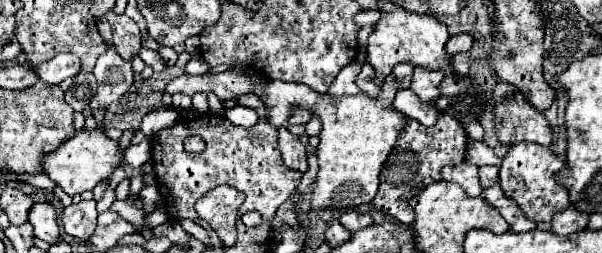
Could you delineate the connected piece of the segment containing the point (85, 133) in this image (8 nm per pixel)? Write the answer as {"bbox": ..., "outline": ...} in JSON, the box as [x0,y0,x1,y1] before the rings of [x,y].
{"bbox":[42,108,122,194],"outline":[[[98,108],[94,113],[97,121],[97,128],[84,128],[80,132],[74,132],[72,138],[66,138],[64,142],[58,144],[54,152],[46,152],[42,156],[42,172],[54,180],[66,194],[82,194],[86,190],[92,190],[100,180],[110,178],[112,168],[122,164],[122,152],[118,150],[118,142],[110,140],[104,134],[103,117],[105,108]]]}

